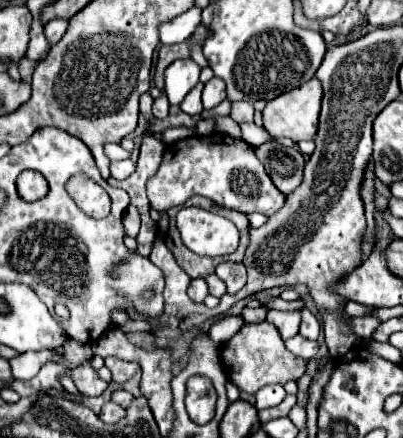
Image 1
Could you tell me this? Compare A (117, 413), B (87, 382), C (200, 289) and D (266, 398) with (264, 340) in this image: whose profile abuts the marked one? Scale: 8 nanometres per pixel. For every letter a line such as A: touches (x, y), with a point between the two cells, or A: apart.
A: apart
B: apart
C: apart
D: touches (268, 383)

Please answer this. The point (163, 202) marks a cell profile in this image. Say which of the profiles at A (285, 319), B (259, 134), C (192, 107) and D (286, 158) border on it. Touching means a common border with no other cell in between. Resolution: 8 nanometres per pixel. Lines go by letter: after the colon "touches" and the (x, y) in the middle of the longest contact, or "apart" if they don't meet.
A: apart
B: touches (247, 142)
C: apart
D: touches (267, 173)

